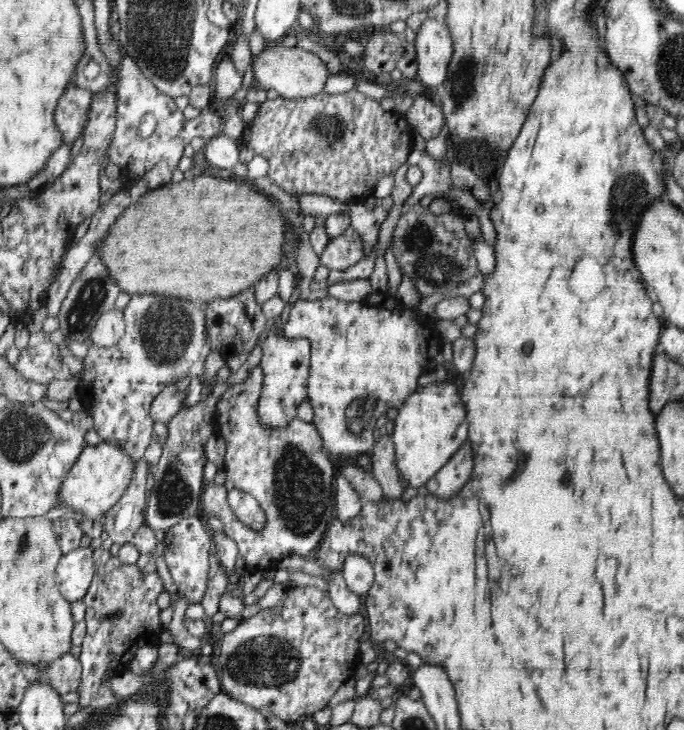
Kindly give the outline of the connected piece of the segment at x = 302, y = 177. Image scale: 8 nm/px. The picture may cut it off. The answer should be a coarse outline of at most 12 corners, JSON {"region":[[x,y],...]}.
{"region":[[357,92],[266,100],[244,144],[297,198],[363,202],[413,150]]}

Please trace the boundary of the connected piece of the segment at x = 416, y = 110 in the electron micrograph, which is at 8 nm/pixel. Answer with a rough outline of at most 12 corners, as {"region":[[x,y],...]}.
{"region":[[415,95],[410,118],[425,141],[444,128],[442,108]]}

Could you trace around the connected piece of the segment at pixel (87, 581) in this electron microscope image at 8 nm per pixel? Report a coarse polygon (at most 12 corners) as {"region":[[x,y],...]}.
{"region":[[93,549],[63,554],[57,589],[74,602],[88,593],[95,574]]}

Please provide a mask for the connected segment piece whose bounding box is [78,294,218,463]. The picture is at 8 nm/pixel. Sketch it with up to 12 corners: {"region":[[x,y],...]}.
{"region":[[133,294],[115,347],[83,360],[100,440],[137,463],[165,386],[202,379],[196,303]]}

